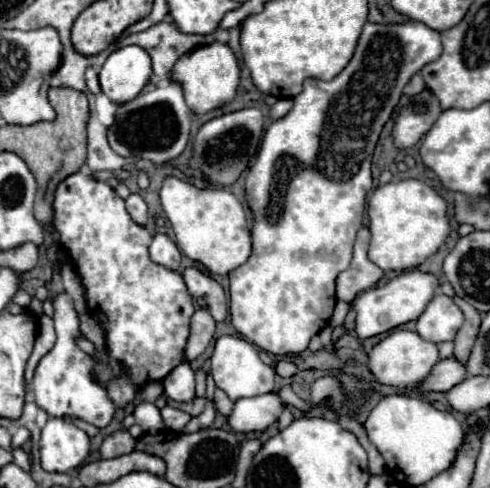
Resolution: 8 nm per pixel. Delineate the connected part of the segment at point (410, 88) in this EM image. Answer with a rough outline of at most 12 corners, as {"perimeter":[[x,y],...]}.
{"perimeter":[[419,74],[405,86],[405,94],[417,96],[425,90],[425,82]]}

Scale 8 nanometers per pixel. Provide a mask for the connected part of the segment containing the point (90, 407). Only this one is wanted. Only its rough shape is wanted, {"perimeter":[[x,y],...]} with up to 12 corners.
{"perimeter":[[67,292],[53,298],[55,346],[33,376],[35,404],[55,418],[109,426],[115,404],[79,346]]}

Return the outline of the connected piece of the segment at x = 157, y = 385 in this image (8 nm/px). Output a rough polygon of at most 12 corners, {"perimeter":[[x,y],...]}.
{"perimeter":[[161,382],[143,386],[139,400],[155,402],[163,394]]}

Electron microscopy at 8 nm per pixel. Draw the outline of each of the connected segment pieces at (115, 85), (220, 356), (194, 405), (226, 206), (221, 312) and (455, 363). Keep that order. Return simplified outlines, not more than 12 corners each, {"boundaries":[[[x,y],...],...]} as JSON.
{"boundaries":[[[141,46],[115,50],[99,72],[103,94],[133,100],[153,74]],[[221,336],[211,356],[233,402],[275,390],[275,370],[253,344]],[[193,398],[179,404],[191,416],[199,416],[205,410],[207,398]],[[165,178],[179,250],[213,274],[251,256],[243,204]],[[185,268],[193,298],[203,298],[215,322],[228,314],[226,292],[199,268]],[[457,358],[435,364],[423,382],[429,392],[447,392],[467,378]]]}

